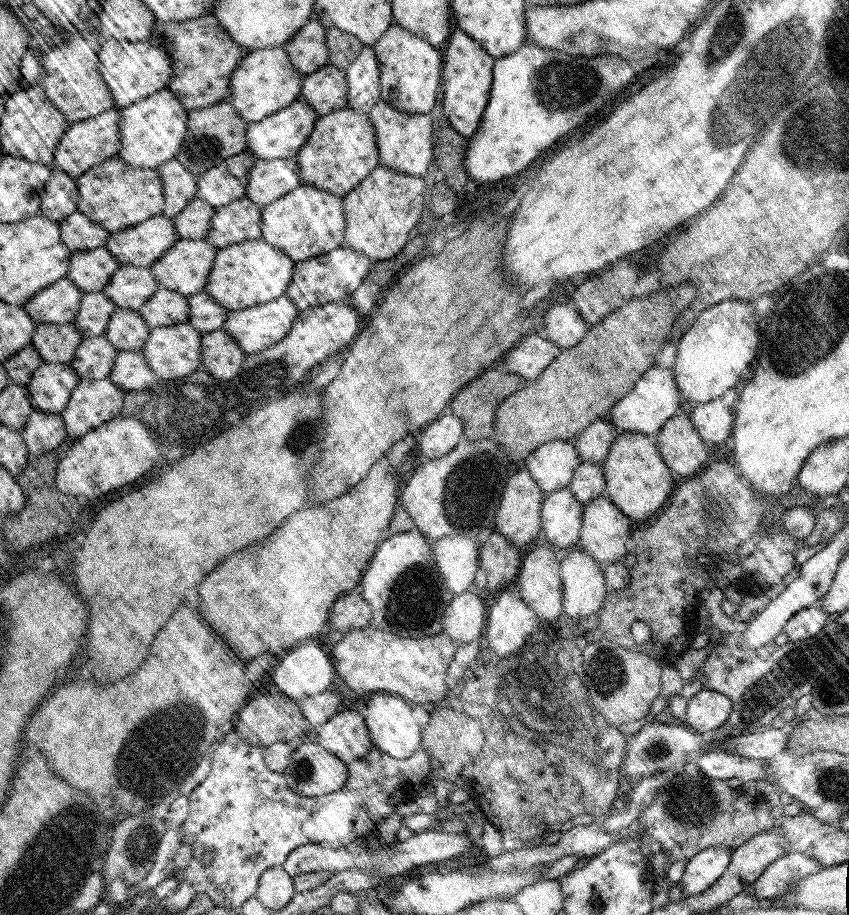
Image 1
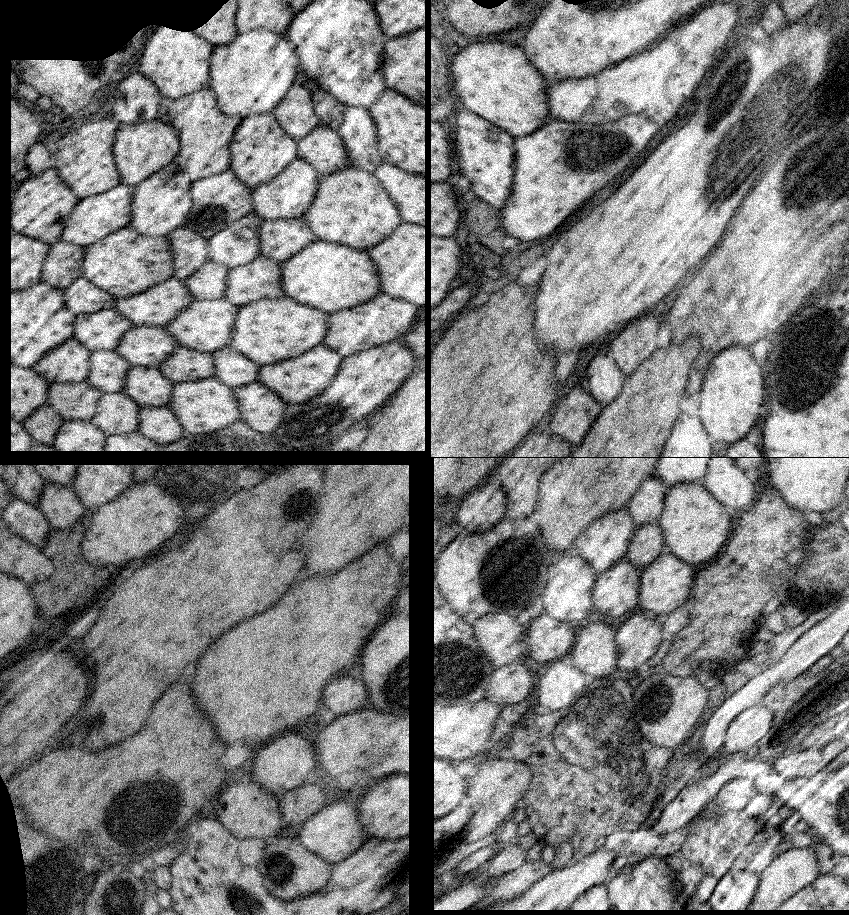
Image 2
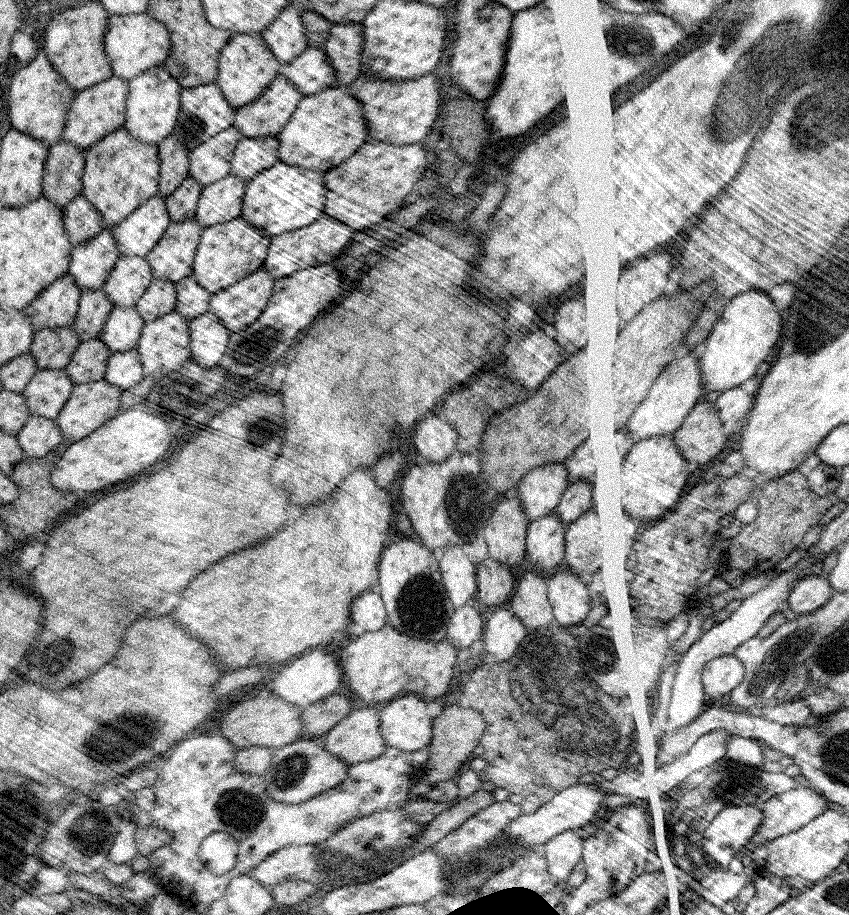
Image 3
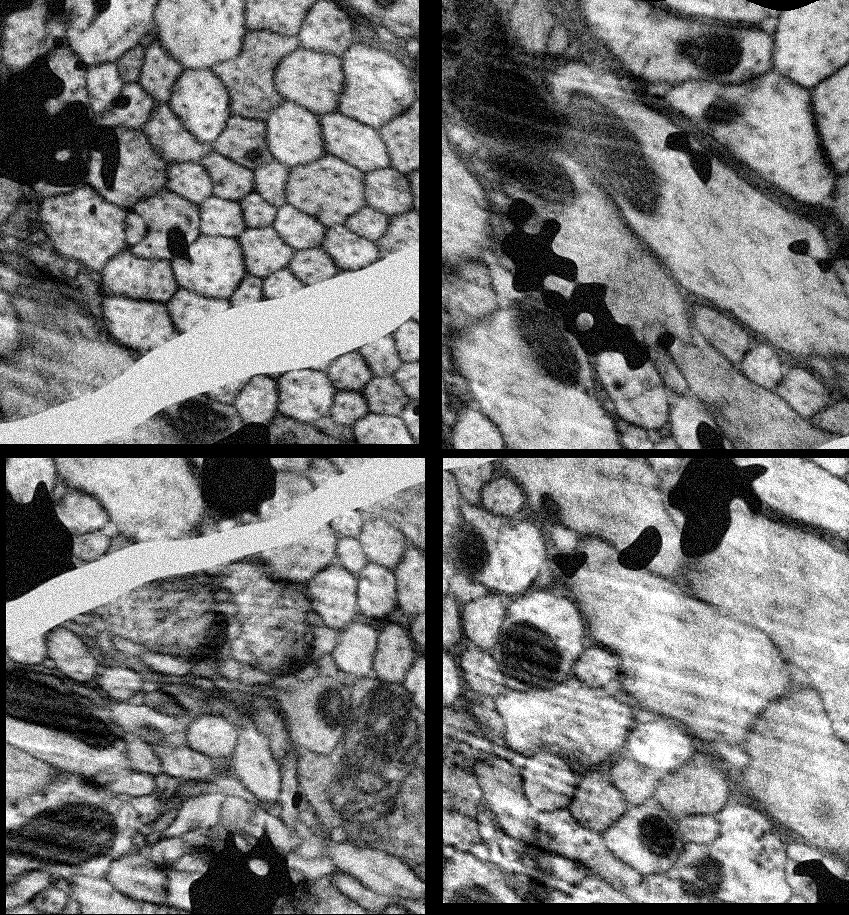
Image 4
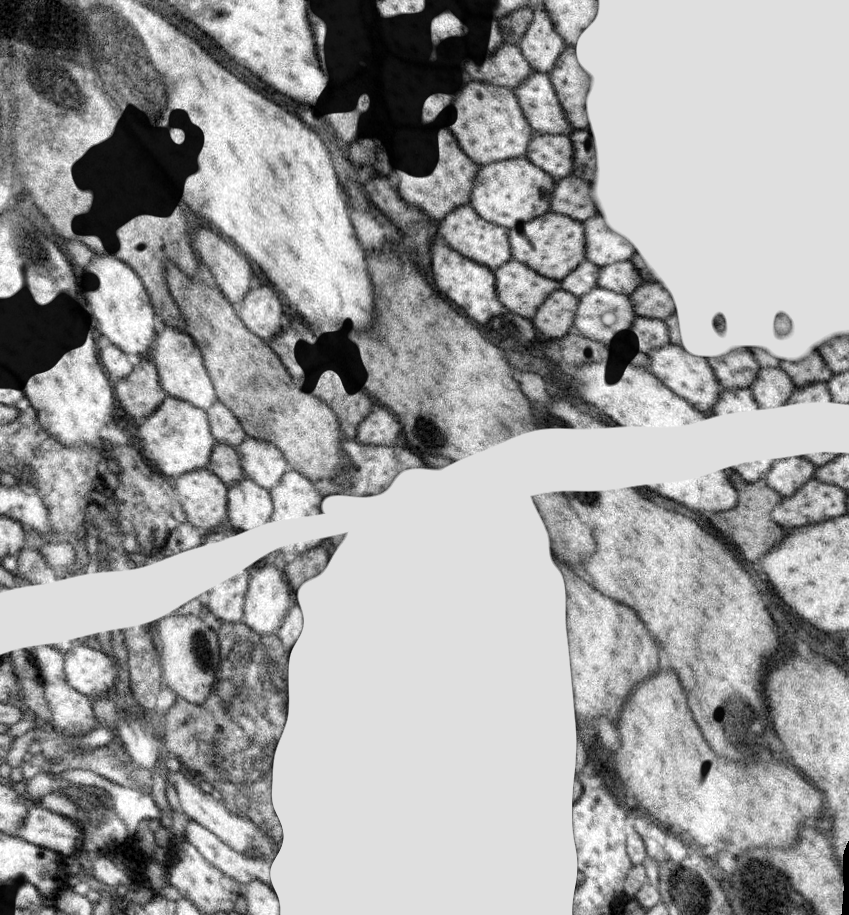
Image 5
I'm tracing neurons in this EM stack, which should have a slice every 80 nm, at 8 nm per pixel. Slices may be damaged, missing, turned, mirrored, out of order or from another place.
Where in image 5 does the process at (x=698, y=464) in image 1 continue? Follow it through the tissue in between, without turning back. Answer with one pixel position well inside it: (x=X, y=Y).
(x=139, y=394)

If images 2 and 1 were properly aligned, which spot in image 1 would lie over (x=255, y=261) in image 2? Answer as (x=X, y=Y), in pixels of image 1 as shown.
(x=245, y=200)

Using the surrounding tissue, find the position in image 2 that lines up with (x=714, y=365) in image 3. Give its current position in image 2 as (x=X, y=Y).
(x=710, y=423)

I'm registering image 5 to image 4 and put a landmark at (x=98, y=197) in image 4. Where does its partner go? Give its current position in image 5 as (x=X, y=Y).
(x=457, y=146)

